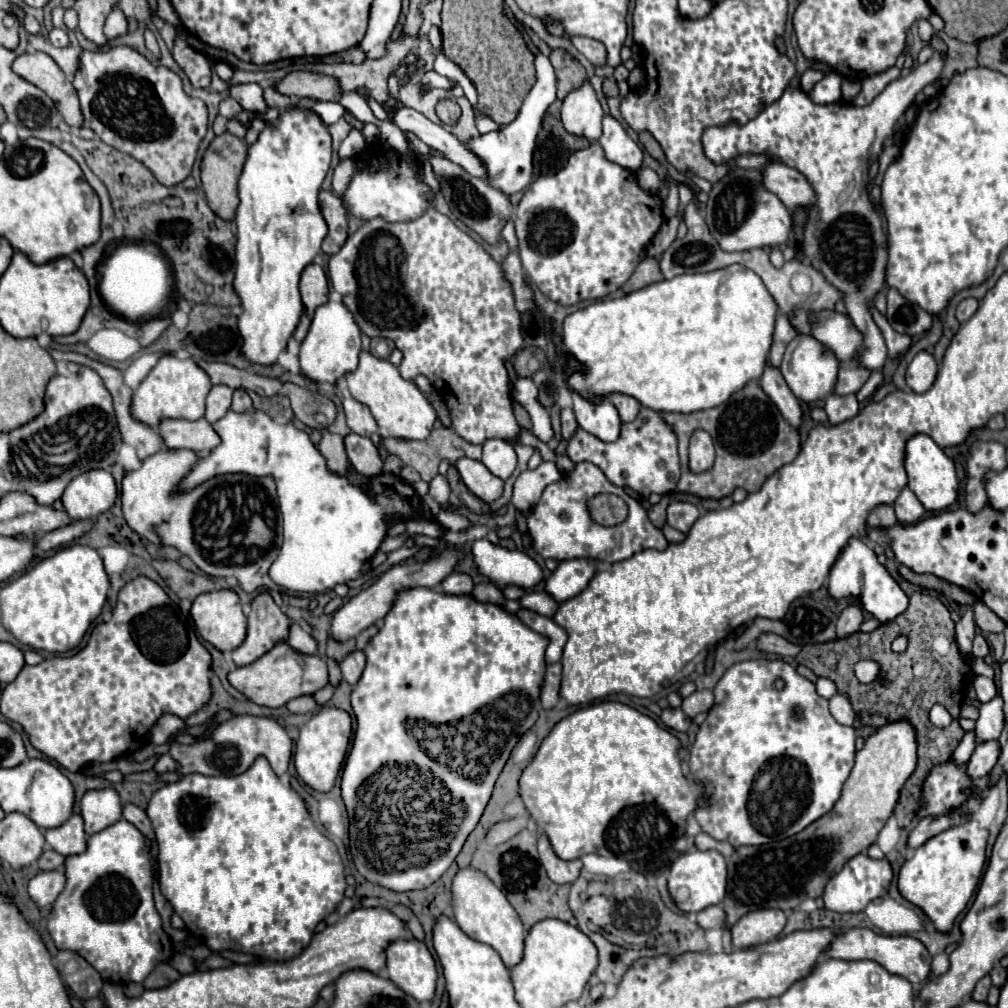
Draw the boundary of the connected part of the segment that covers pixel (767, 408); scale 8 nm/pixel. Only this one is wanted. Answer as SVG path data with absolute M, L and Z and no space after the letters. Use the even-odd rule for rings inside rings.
M754 380L748 382L742 390L732 394L726 402L722 402L716 408L700 410L692 414L664 412L660 416L674 430L678 438L680 472L682 472L678 480L678 490L700 498L720 500L724 496L730 496L734 488L744 488L748 492L754 492L772 472L792 462L800 450L798 430L780 414L776 404L764 394L764 390ZM694 430L708 432L716 448L714 466L698 474L688 468L688 442Z

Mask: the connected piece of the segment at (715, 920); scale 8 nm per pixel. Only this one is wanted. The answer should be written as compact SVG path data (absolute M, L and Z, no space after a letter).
M708 906L696 916L698 924L708 930L708 928L724 928L726 924L726 912L720 906Z

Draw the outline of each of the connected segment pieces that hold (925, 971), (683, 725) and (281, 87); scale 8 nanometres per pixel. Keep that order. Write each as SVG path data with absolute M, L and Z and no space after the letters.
M850 928L846 932L838 932L830 946L824 950L826 956L838 960L874 960L884 966L890 974L898 974L912 984L924 984L930 974L930 954L926 946L912 936L884 936L876 934L870 928Z
M666 708L666 710L662 710L660 720L664 722L666 728L676 730L676 732L686 732L688 726L690 726L688 716L680 708Z
M290 72L284 80L276 84L276 90L290 98L294 96L294 98L316 98L338 102L342 96L338 78L316 72Z

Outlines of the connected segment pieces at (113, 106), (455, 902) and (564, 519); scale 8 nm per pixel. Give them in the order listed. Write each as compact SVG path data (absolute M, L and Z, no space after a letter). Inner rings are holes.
M126 46L108 52L82 52L74 88L80 98L84 126L94 130L102 142L144 162L164 186L180 184L190 176L196 150L207 133L208 108L202 100L184 94L182 82L172 70L148 62ZM114 68L124 68L116 78L116 92ZM144 82L152 82L152 88L144 88Z
M472 866L458 870L458 874L452 880L452 916L454 916L454 922L470 938L492 946L508 968L512 964L520 962L520 956L524 950L522 922L520 922L516 910L506 900L506 896L500 892L500 888L496 888L484 872L476 870Z
M590 462L576 464L574 472L566 474L562 480L546 486L540 502L536 508L528 514L528 532L532 536L534 548L544 558L554 560L572 560L572 558L594 558L598 562L620 562L636 552L654 548L664 550L668 546L668 540L664 538L662 530L654 528L652 522L646 516L646 510L640 506L638 500L628 496L622 488L610 484L602 470ZM596 494L616 494L624 498L628 504L628 518L618 526L602 526L596 524L588 512L588 500Z

